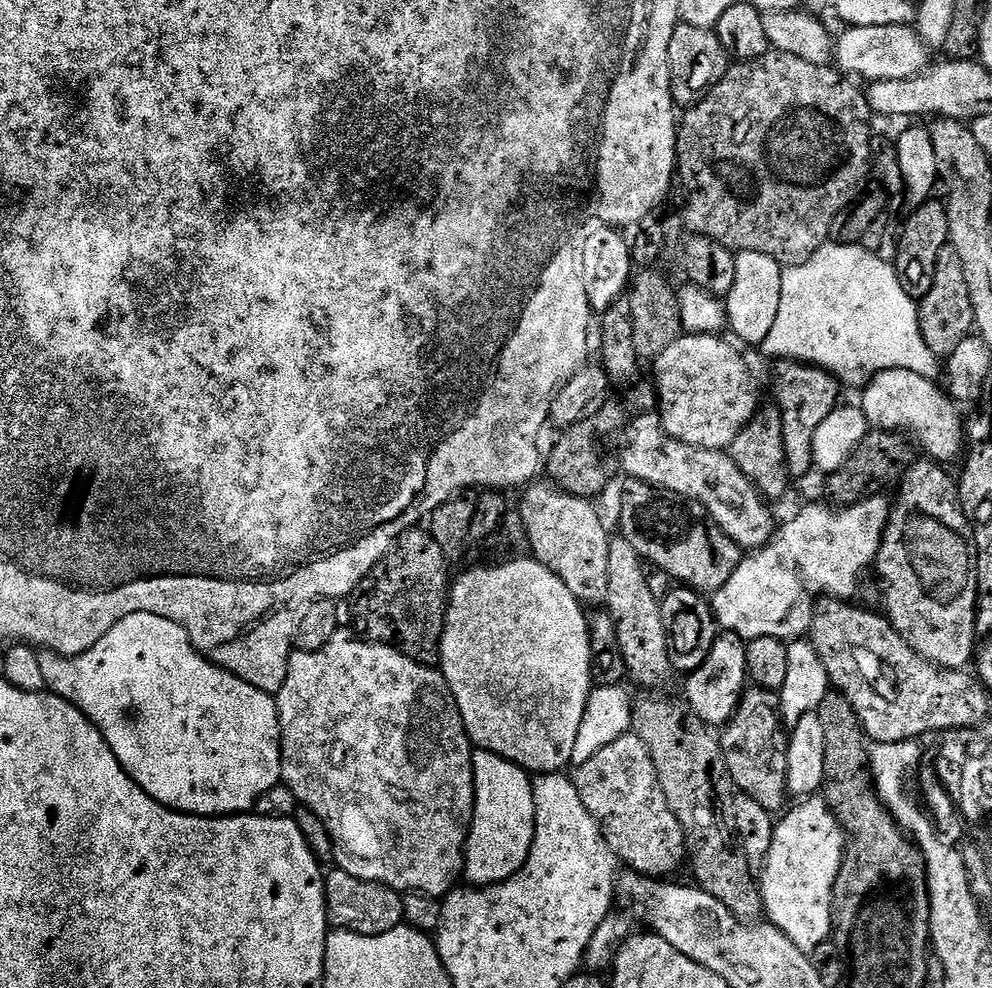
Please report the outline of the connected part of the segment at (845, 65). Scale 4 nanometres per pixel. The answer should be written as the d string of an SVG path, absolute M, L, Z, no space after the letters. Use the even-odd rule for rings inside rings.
M866 26L843 29L844 33L834 40L834 64L841 73L861 76L864 82L873 80L909 80L929 67L930 50L921 42L915 27Z

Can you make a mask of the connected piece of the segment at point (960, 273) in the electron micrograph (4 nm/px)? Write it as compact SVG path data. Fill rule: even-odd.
M947 246L938 254L933 288L918 302L918 311L922 342L930 346L930 354L947 358L954 354L964 339L973 335L975 307L970 302L970 286L966 286L966 269L962 266L962 258L958 258L958 250Z

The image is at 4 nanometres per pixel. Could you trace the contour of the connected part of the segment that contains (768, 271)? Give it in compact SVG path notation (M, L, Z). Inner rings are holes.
M741 252L736 257L738 270L734 273L734 290L726 298L726 324L740 340L748 344L763 345L766 334L774 326L774 318L778 318L778 302L782 302L782 266L774 258L757 252Z

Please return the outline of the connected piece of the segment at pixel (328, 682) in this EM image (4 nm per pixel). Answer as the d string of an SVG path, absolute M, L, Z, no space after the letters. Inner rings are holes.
M341 630L326 647L317 652L293 651L288 659L286 682L282 690L275 693L276 709L280 719L280 779L290 790L294 790L297 801L309 808L330 830L334 842L334 864L354 878L368 880L372 884L385 884L401 894L420 893L424 896L443 898L461 883L464 875L464 847L468 845L468 831L472 828L476 805L476 779L472 765L474 745L462 722L458 702L446 682L443 672L435 667L419 664L405 656L399 648L390 644L373 644L361 638L355 631Z

